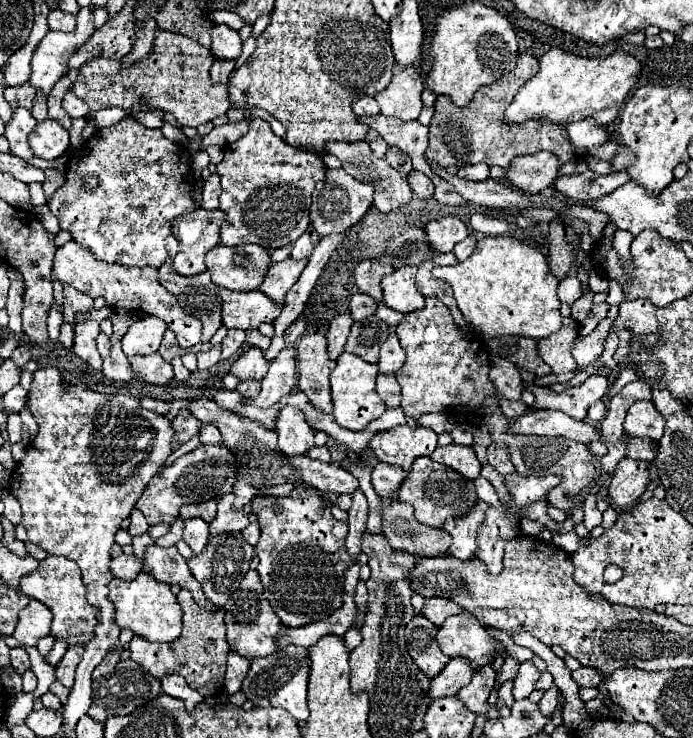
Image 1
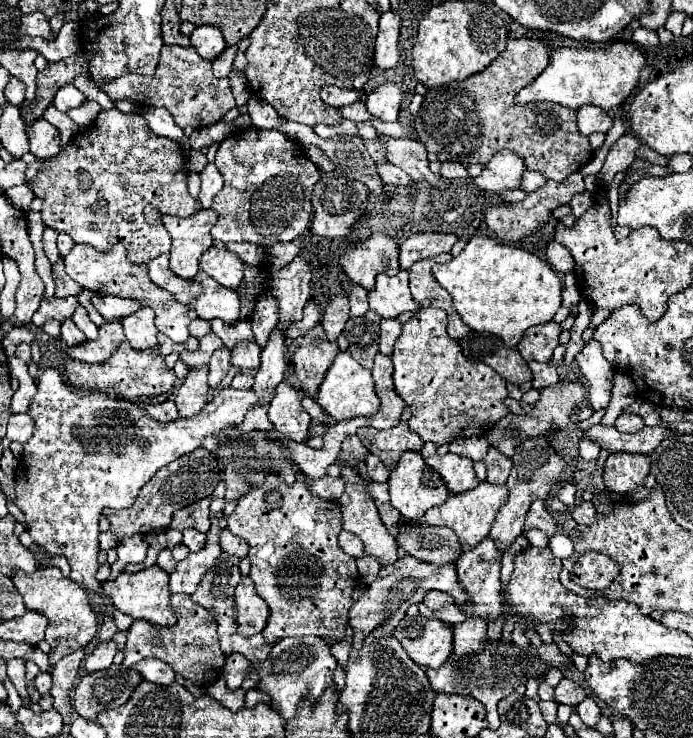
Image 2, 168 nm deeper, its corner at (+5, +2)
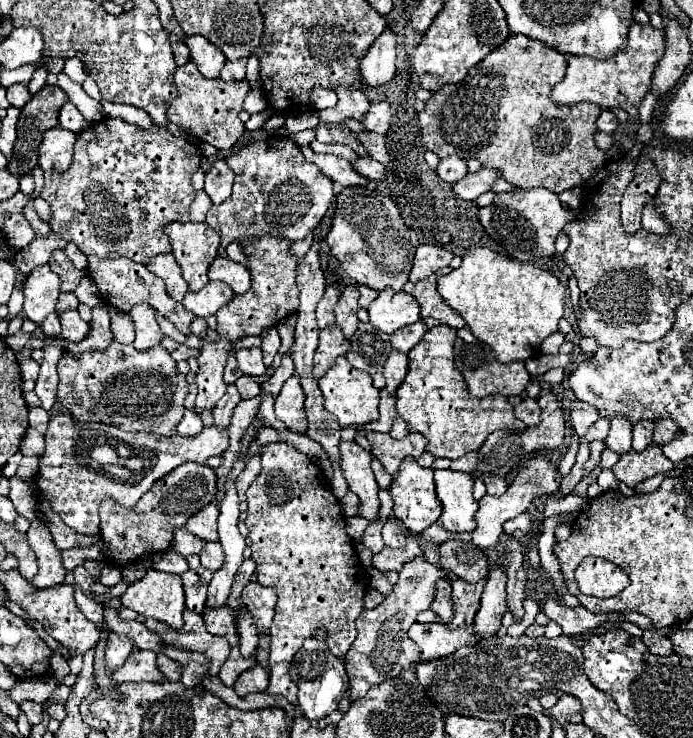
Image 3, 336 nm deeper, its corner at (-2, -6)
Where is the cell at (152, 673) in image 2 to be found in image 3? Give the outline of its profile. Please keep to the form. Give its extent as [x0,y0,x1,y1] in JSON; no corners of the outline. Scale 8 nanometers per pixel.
[115,650,165,682]

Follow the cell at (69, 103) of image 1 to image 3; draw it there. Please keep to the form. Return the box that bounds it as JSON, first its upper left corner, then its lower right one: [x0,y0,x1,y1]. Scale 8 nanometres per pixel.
[59,100,83,132]

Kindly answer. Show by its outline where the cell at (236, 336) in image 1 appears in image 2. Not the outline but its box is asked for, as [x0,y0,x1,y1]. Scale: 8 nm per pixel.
[208,348,230,388]

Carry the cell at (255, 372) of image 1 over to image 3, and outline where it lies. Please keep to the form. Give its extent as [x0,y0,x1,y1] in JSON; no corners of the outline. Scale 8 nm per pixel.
[235,348,265,376]

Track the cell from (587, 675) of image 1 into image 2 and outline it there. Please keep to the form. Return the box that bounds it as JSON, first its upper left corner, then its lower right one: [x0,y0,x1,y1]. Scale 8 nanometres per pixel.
[554,678,586,706]

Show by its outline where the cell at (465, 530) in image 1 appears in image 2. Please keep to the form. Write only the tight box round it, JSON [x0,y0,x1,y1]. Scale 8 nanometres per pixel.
[418,482,508,550]

